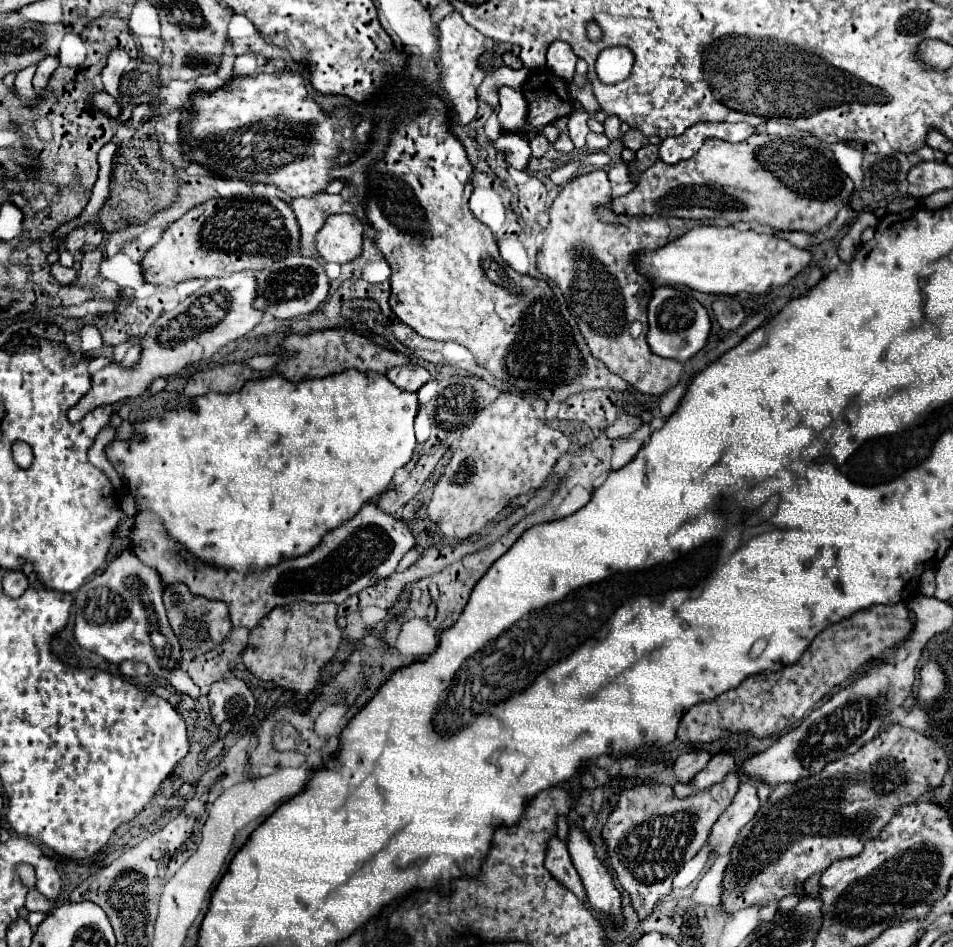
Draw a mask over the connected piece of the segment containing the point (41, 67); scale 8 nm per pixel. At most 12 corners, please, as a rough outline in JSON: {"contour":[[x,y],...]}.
{"contour":[[56,56],[38,64],[34,80],[36,94],[46,94],[50,74],[58,66]]}

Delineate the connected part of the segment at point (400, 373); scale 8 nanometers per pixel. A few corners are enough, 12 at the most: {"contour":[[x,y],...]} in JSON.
{"contour":[[422,366],[392,368],[388,380],[416,392],[428,380],[430,372]]}

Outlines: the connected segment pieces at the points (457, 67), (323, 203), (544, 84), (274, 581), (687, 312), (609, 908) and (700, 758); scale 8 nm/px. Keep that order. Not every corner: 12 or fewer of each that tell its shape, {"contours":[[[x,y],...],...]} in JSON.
{"contours":[[[460,12],[440,22],[440,84],[460,124],[474,118],[484,36]],[[342,196],[292,198],[300,224],[298,252],[320,260],[316,234],[330,214],[340,212]],[[548,66],[530,70],[522,86],[526,126],[540,134],[574,108],[568,88]],[[366,502],[312,552],[240,574],[202,562],[152,510],[128,546],[164,584],[254,628],[296,600],[342,604],[396,572],[414,536]],[[660,286],[648,304],[656,356],[686,362],[704,348],[710,316]],[[574,824],[566,844],[590,906],[622,920],[620,892]],[[706,750],[688,752],[676,758],[674,774],[688,782],[710,760]]]}

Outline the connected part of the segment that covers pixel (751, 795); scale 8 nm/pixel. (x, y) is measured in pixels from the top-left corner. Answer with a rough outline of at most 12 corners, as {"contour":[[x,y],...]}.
{"contour":[[756,784],[738,786],[708,840],[730,852],[760,808]]}

